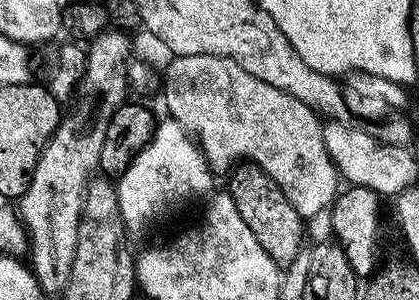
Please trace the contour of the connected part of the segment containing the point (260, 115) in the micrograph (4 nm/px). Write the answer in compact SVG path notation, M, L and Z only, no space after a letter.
M194 54L172 56L169 61L168 69L164 68L162 72L162 97L168 107L167 115L177 120L188 131L188 135L195 139L209 168L231 169L237 162L257 164L266 170L266 174L270 174L270 178L274 178L274 182L278 182L294 210L298 210L298 214L305 218L316 216L323 208L325 211L331 205L338 195L338 173L324 145L322 124L317 113L282 89L275 89L254 78L254 75L242 70L230 58Z

